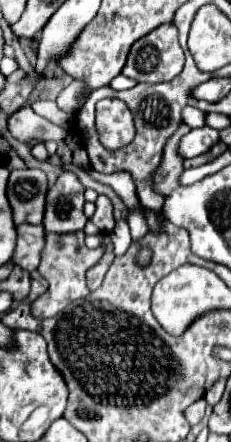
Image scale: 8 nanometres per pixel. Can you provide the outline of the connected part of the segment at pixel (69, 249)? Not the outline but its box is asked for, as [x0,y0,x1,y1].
[32,232,104,318]

